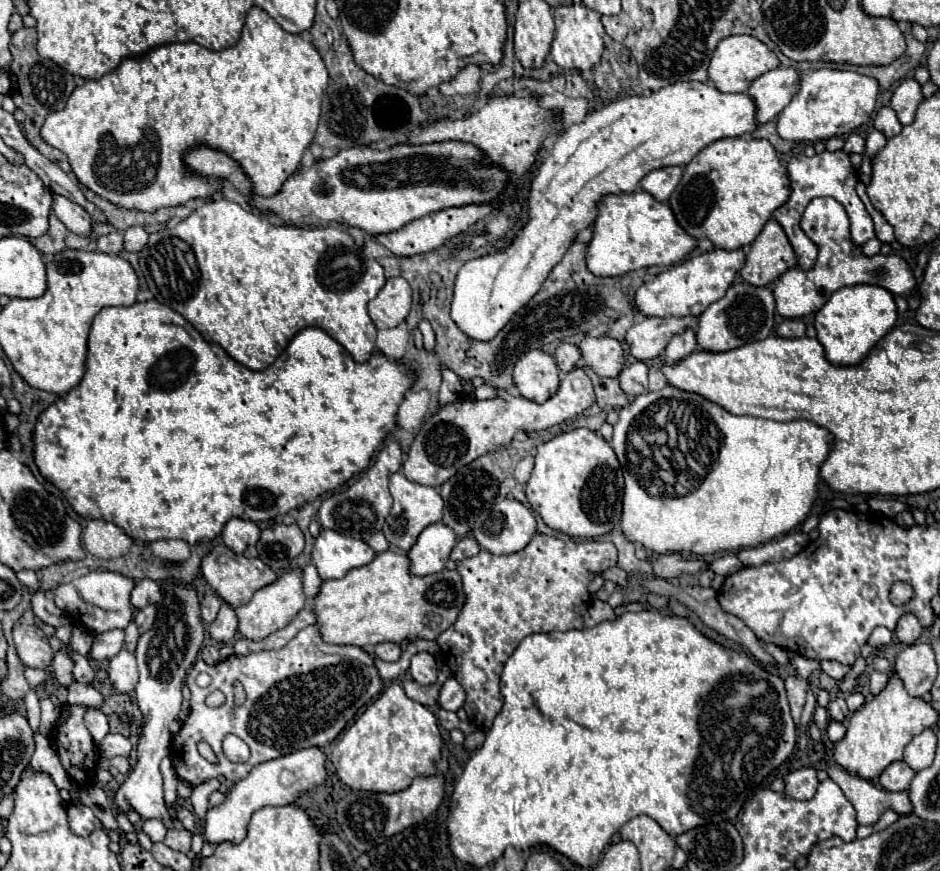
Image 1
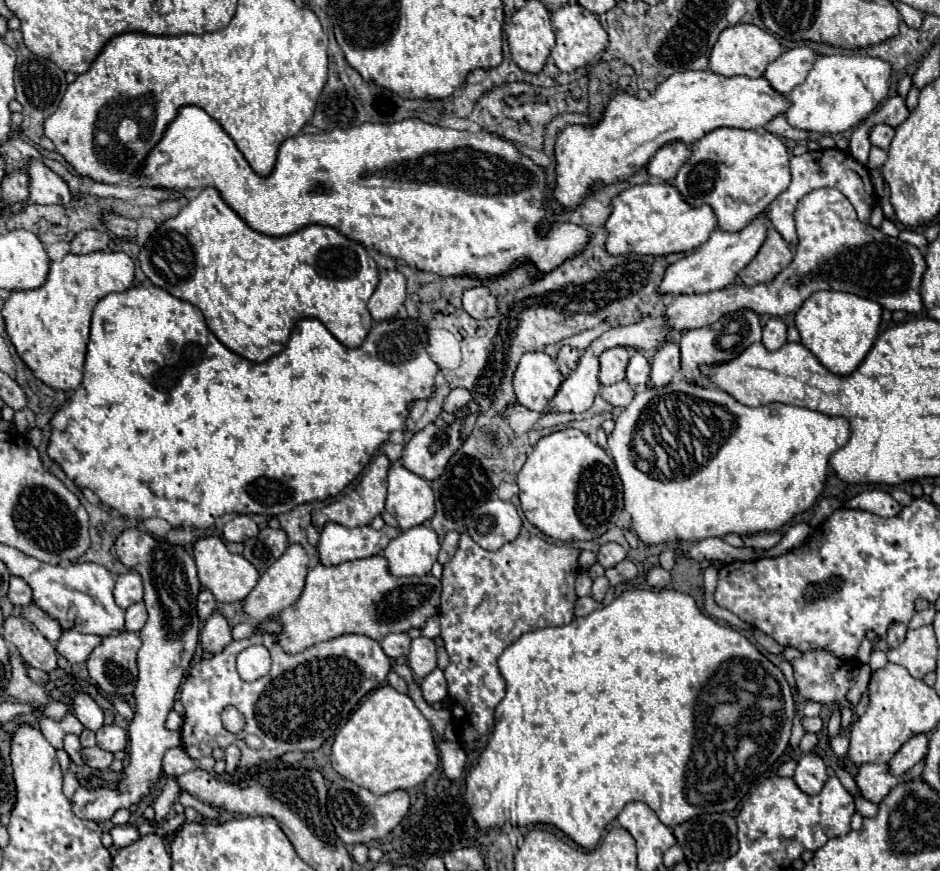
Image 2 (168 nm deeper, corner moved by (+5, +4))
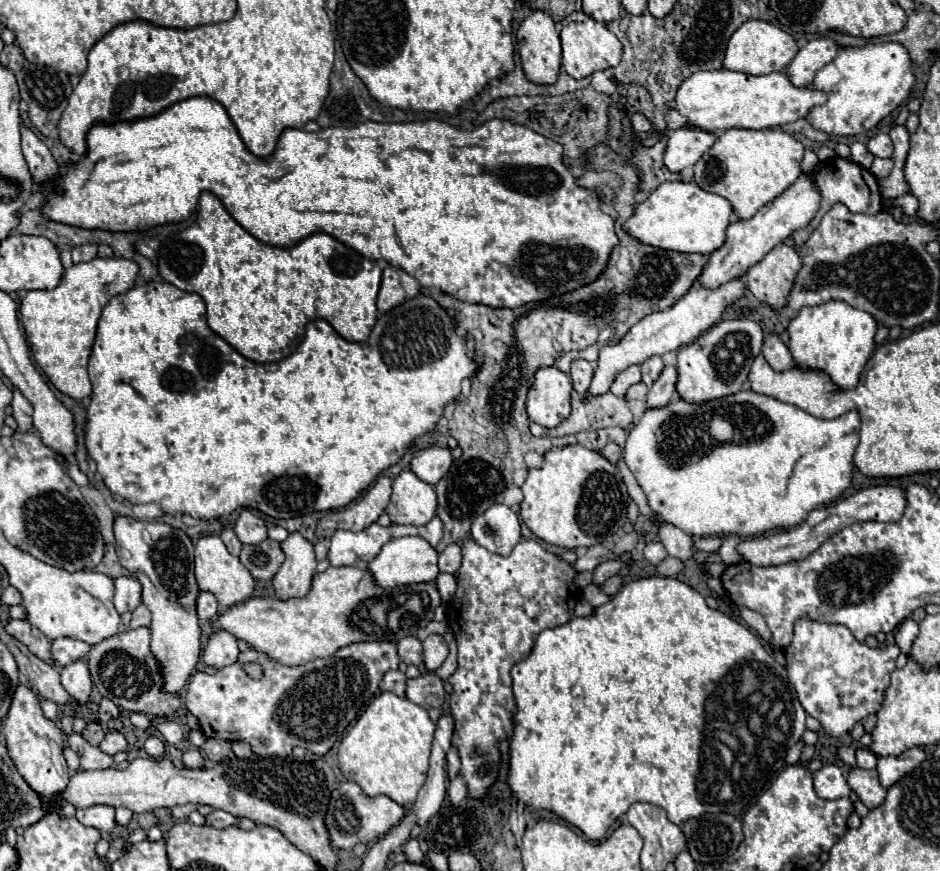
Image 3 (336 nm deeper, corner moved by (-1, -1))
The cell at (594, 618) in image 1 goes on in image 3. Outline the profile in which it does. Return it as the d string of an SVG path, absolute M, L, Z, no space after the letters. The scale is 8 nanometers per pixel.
M612 576L612 578L608 578L600 588L602 588L602 592L604 592L604 594L614 596L614 594L622 588L622 578L620 578L620 576Z

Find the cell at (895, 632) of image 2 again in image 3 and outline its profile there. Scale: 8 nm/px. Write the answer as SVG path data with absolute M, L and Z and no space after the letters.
M802 618L794 624L794 638L792 644L784 648L784 656L790 682L804 710L814 716L830 736L840 738L850 732L856 722L880 708L900 648L896 644L868 648L860 644L846 626Z

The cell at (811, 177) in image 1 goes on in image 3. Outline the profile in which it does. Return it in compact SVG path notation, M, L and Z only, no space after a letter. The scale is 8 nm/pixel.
M834 156L834 158L826 160L826 162L816 164L816 168L812 170L812 182L816 184L816 188L818 188L818 192L820 192L820 196L822 196L822 202L820 202L820 210L818 210L818 214L814 216L814 220L810 220L808 226L804 226L804 228L800 228L800 230L796 230L796 232L792 234L792 240L794 240L796 246L802 246L802 244L808 240L810 232L818 226L820 218L822 218L822 216L826 214L826 210L828 210L832 204L836 204L836 202L846 204L846 206L850 208L850 212L862 212L862 214L870 214L870 216L874 216L874 214L878 214L878 212L882 210L882 196L880 196L878 180L868 172L868 182L866 182L864 174L866 174L866 170L864 170L862 166L854 164L852 160L840 158L840 156Z

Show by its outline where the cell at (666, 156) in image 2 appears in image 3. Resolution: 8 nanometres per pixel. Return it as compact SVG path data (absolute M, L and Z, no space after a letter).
M678 128L668 136L668 146L664 152L664 166L670 172L682 172L688 166L694 166L702 154L714 144L716 134L696 130L696 128Z

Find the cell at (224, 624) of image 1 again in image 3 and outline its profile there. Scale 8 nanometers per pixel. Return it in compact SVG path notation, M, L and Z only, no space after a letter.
M226 630L212 632L206 648L204 648L204 662L214 668L230 666L238 660L238 642L236 638Z

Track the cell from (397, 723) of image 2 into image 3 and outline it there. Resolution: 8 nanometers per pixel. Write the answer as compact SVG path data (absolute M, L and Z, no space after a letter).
M380 692L342 738L338 766L346 780L352 778L364 794L384 794L402 806L410 806L426 782L432 740L434 722L422 706L392 692Z

